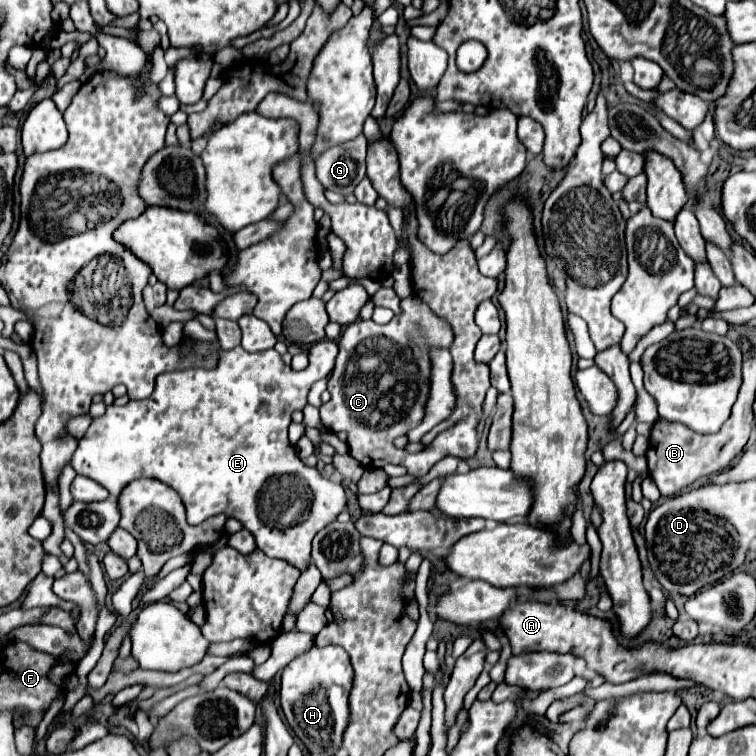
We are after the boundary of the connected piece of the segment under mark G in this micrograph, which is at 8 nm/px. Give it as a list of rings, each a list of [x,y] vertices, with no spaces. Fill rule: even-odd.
[[[363,135],[345,143],[345,147],[333,147],[315,161],[315,177],[323,189],[349,195],[365,177],[365,153],[367,141]]]

